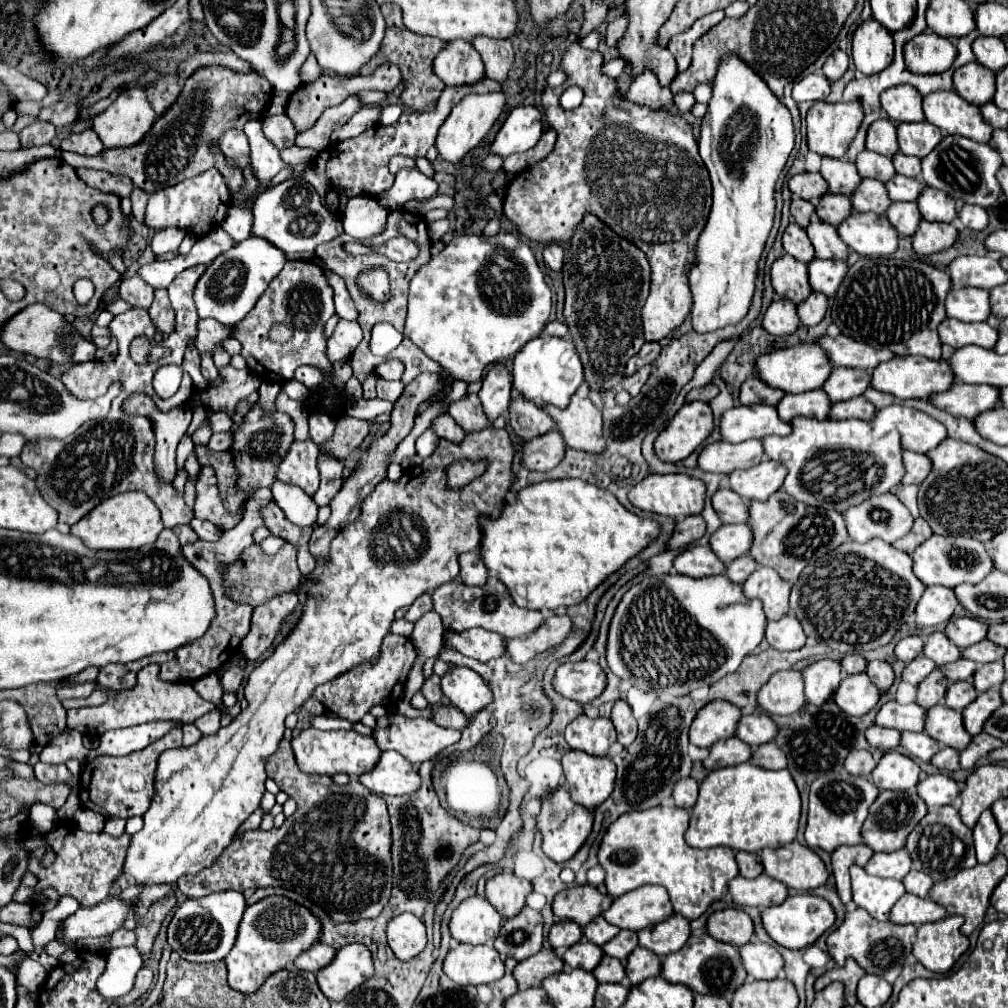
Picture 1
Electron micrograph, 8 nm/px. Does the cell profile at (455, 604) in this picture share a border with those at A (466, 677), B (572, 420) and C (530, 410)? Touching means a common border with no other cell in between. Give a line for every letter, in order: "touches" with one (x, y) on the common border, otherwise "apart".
A: apart
B: apart
C: apart

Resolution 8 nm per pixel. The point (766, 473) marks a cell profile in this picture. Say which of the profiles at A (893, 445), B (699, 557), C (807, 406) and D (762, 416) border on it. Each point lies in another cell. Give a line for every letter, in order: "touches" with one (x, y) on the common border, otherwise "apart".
A: touches (781, 464)
B: apart
C: apart
D: apart

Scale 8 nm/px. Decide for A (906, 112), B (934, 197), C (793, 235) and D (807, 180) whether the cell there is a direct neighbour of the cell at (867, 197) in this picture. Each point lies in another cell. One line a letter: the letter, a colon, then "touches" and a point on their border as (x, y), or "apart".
A: apart
B: apart
C: apart
D: apart

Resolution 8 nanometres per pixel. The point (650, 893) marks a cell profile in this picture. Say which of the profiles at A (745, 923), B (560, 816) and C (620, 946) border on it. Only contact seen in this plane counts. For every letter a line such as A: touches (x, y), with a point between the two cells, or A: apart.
A: apart
B: apart
C: touches (629, 930)

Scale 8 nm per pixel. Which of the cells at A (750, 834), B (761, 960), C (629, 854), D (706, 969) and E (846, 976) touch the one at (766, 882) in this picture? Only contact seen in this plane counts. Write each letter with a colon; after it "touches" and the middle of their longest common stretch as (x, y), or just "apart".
A: apart
B: apart
C: touches (729, 883)
D: apart
E: apart

